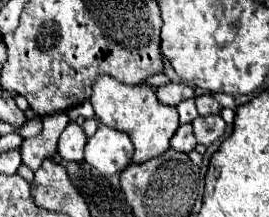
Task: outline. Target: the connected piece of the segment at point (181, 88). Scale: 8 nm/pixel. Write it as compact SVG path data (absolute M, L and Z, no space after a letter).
M166 83L156 87L156 97L164 105L178 105L184 99L194 97L194 89L186 83Z

